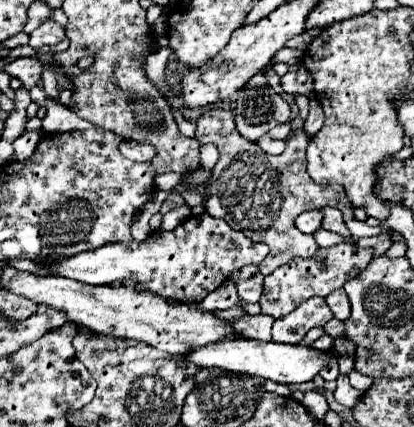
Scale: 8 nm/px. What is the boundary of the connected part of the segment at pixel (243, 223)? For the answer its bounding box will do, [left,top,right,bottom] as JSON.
[197,109,353,275]

